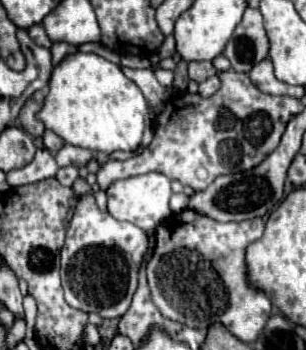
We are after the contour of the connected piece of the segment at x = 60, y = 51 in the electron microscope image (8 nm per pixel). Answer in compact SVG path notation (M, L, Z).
M54 43L50 51L52 51L52 63L54 65L60 65L64 61L64 57L78 53L78 49L74 45L68 45L68 43Z

